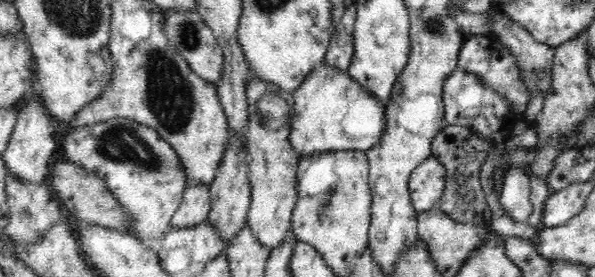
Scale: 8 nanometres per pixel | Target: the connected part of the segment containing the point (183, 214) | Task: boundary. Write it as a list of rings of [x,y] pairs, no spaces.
[[[188,185],[182,201],[171,219],[175,229],[191,229],[203,223],[211,208],[209,185]]]

